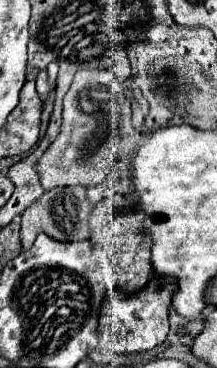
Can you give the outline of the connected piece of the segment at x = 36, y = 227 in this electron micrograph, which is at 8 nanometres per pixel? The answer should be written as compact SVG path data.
M68 186L68 188L52 188L44 192L32 206L28 206L22 212L22 222L20 222L20 240L22 246L28 248L36 240L40 232L46 232L48 236L56 240L88 240L90 230L88 230L88 216L92 210L92 202L86 200L86 188L82 186Z

